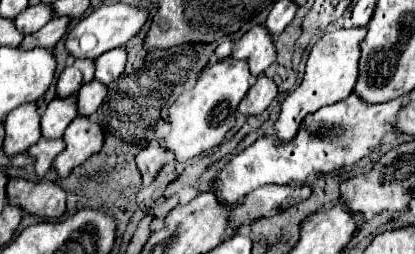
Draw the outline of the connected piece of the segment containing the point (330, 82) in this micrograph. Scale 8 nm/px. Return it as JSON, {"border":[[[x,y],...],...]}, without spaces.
{"border":[[[368,26],[360,28],[342,28],[330,34],[324,34],[310,50],[308,62],[306,62],[306,72],[302,84],[292,90],[280,108],[278,122],[274,124],[274,134],[280,140],[290,140],[296,136],[302,120],[306,114],[320,110],[322,106],[334,104],[338,100],[344,100],[352,94],[352,88],[356,86],[358,80],[358,62],[360,62],[360,40],[368,34]]]}

